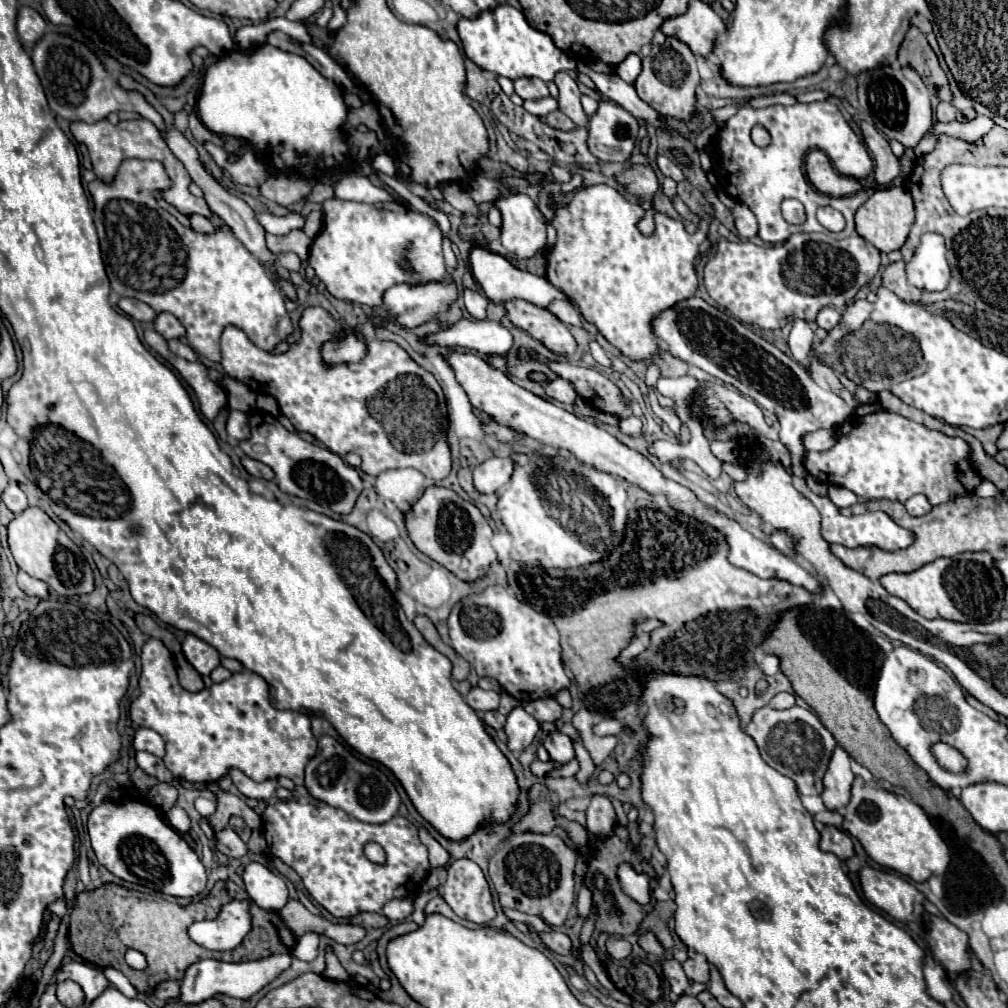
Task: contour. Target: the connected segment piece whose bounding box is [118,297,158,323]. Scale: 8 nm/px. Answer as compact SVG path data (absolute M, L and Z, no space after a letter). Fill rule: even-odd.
M122 297L122 299L118 301L118 307L120 307L126 315L130 315L132 319L144 321L144 323L152 323L152 321L156 319L156 315L158 315L152 307L148 307L148 305L142 303L142 301L136 301L136 299L126 299L126 297Z

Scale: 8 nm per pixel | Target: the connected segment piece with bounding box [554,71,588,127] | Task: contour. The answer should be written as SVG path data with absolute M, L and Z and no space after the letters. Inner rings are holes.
M560 71L554 77L554 83L558 87L558 109L570 117L576 125L588 125L588 117L580 105L580 91L578 85L574 81L574 77L570 77L570 73Z

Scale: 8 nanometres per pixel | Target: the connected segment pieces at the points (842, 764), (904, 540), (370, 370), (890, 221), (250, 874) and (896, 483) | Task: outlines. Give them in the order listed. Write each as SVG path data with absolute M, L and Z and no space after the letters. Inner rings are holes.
M836 747L828 771L824 775L824 791L822 801L828 809L838 811L840 807L846 807L850 801L850 789L854 781L854 773L850 769L848 753L842 747Z
M786 467L786 471L790 473L792 477L792 485L804 495L808 497L816 509L820 511L822 515L822 537L828 541L828 543L840 543L844 547L850 547L850 549L856 549L856 547L878 547L878 549L884 549L884 551L896 551L896 549L906 549L912 545L914 541L914 533L910 529L904 529L900 525L896 525L884 511L868 511L868 513L862 513L862 515L842 515L840 509L828 499L828 497L822 497L822 495L816 495L814 491L808 489L806 481L796 477L792 473L792 467Z
M306 307L300 319L302 339L292 345L282 355L272 355L258 349L244 331L236 327L226 327L222 333L222 369L232 377L248 385L254 393L272 395L280 411L290 419L298 433L310 433L320 443L324 443L332 453L346 455L356 453L362 457L362 471L376 477L386 469L412 467L424 473L428 479L444 479L450 473L450 449L446 443L446 403L438 381L432 373L416 365L410 355L392 341L378 341L368 337L368 355L360 363L324 367L320 357L320 347L328 339L336 339L342 325L332 319L332 315L320 307Z
M904 187L876 189L874 195L870 195L864 205L860 205L854 221L856 221L856 233L864 237L868 243L872 243L878 251L890 253L894 249L900 249L910 233L910 225L914 223L912 197Z
M248 863L242 873L248 895L256 905L268 911L280 911L288 901L288 887L282 877L272 873L262 863Z
M890 411L854 417L852 423L846 421L838 431L836 445L822 453L808 451L804 465L820 483L842 485L866 501L890 499L904 503L908 497L922 493L932 505L940 505L954 497L974 493L982 481L970 463L968 443L930 431Z

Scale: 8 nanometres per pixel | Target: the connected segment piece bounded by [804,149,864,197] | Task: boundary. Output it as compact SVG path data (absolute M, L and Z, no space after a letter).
M812 149L806 155L806 177L808 181L824 195L830 197L846 197L850 191L858 191L864 188L864 181L852 179L852 177L842 177L834 167L824 151Z

